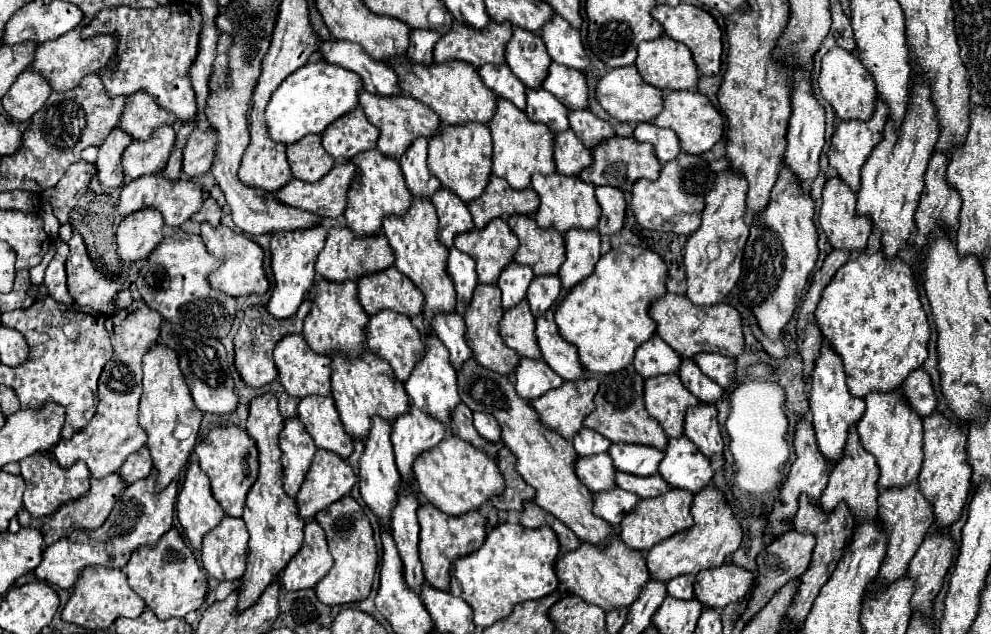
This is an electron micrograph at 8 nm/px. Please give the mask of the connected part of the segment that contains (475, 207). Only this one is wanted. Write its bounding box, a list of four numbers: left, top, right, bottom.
[467,174,539,228]

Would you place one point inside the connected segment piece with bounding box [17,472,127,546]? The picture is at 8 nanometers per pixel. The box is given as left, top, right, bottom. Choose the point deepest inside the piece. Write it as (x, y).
(91, 511)

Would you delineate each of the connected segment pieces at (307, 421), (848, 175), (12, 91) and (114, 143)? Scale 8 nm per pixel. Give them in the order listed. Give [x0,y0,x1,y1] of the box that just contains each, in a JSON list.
[[297,396,353,458],[829,96,889,190],[3,70,51,122],[97,126,133,188]]

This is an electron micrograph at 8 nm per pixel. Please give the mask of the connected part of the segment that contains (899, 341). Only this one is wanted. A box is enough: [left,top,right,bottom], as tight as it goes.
[815,250,931,398]

